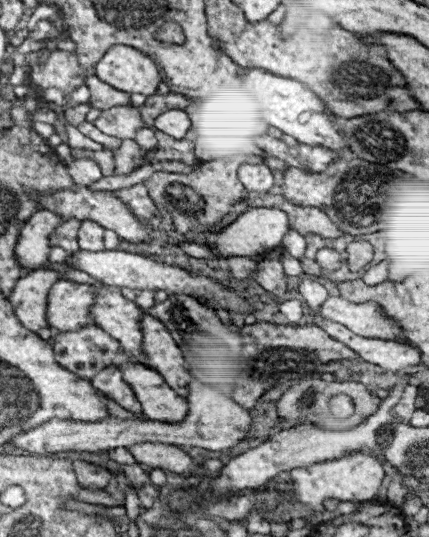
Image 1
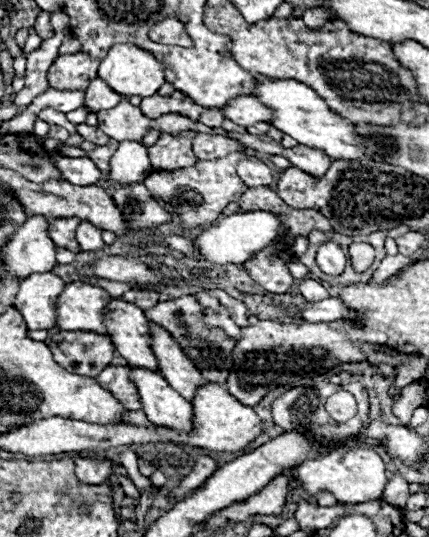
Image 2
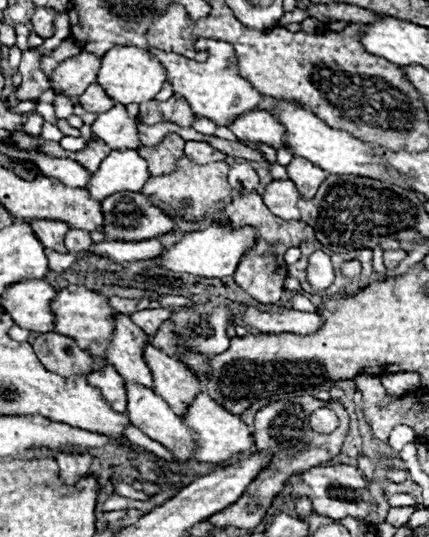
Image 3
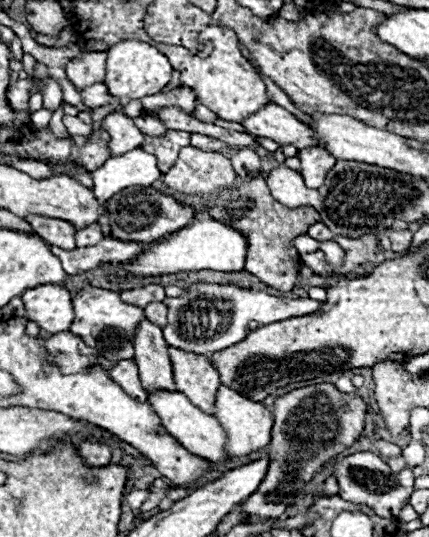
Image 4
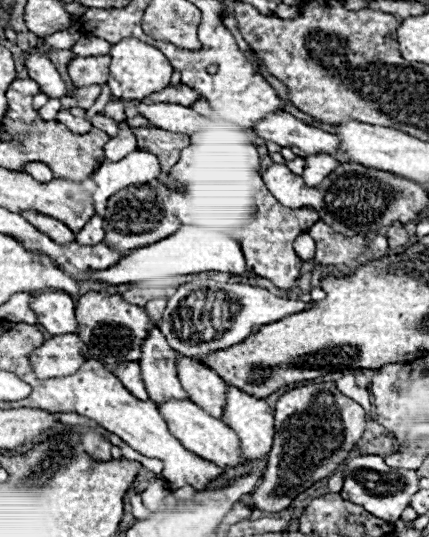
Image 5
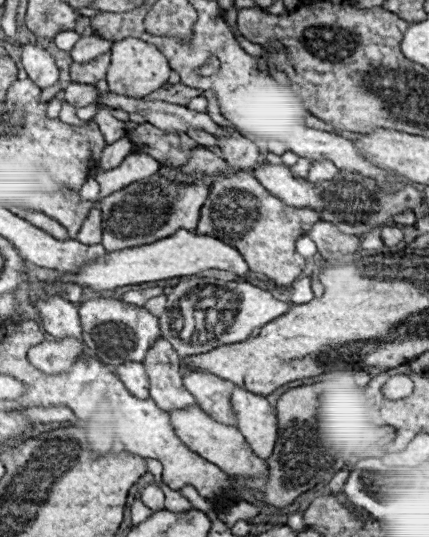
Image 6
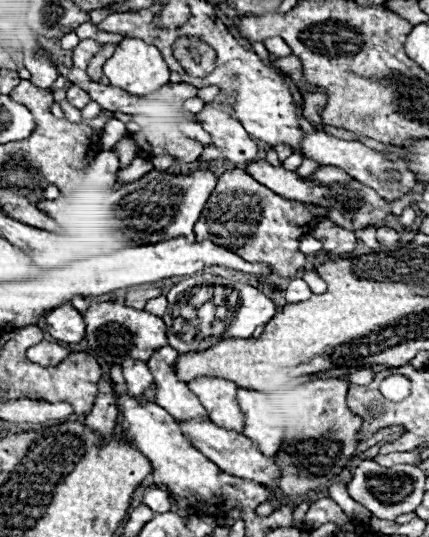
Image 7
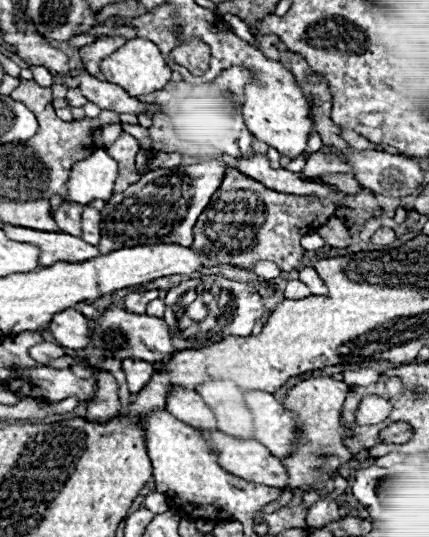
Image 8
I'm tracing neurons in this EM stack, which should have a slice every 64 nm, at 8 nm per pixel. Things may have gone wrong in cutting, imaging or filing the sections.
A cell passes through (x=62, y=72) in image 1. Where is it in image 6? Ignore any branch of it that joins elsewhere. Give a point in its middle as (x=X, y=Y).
(x=89, y=74)

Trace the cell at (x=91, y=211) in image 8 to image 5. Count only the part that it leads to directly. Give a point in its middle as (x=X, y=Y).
(x=93, y=233)

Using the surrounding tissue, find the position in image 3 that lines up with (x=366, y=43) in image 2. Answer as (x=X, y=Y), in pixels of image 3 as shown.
(x=364, y=58)

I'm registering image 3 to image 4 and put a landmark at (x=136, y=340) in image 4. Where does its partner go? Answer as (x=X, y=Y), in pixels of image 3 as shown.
(x=121, y=345)

